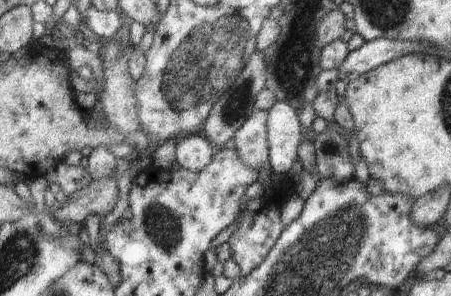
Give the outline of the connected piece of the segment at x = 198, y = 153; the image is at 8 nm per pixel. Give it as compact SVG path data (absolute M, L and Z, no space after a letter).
M201 132L191 134L176 141L175 159L183 169L198 172L211 163L215 150Z

